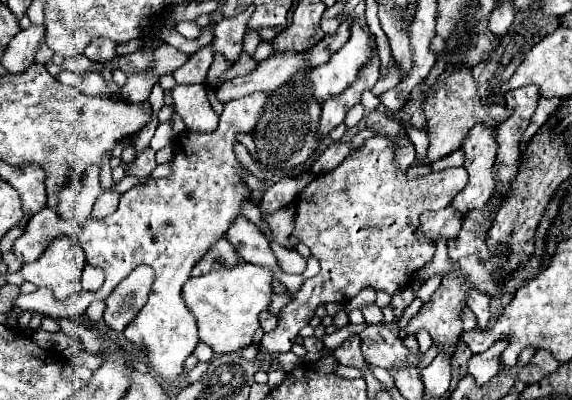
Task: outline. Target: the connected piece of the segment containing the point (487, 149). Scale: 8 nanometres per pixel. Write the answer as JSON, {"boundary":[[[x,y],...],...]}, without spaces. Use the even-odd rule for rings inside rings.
{"boundary":[[[475,125],[463,141],[461,147],[465,151],[463,167],[469,173],[469,183],[463,191],[457,193],[457,197],[451,203],[461,215],[483,207],[497,189],[497,179],[493,173],[499,149],[495,141],[495,129],[497,127]]]}

